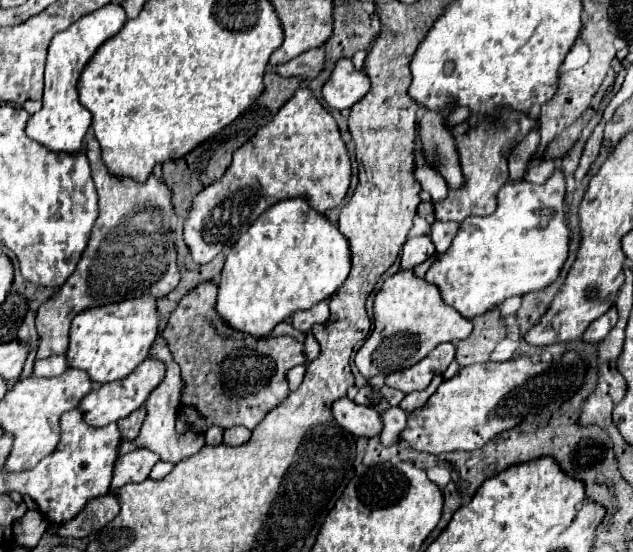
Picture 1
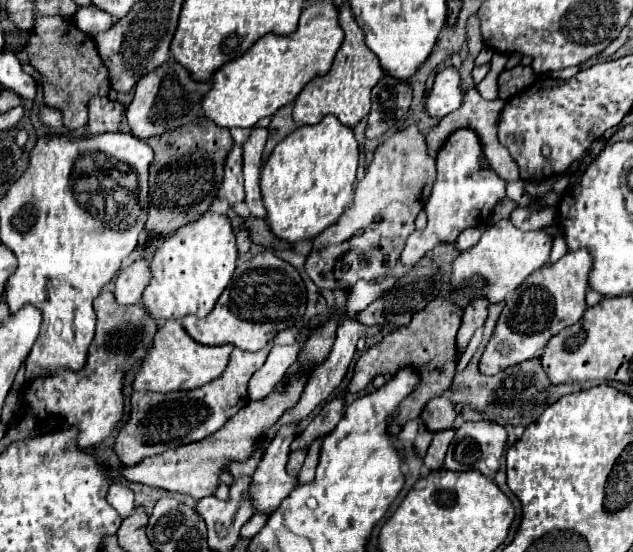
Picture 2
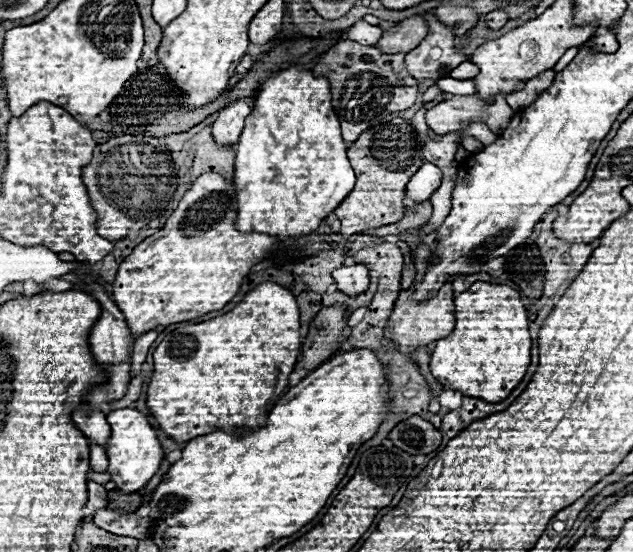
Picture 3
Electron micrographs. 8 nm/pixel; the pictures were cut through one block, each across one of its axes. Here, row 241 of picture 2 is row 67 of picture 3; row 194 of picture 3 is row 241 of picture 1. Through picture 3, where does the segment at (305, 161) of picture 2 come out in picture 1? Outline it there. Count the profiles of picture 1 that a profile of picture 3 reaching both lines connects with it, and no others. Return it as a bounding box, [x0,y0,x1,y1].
[216,198,348,338]

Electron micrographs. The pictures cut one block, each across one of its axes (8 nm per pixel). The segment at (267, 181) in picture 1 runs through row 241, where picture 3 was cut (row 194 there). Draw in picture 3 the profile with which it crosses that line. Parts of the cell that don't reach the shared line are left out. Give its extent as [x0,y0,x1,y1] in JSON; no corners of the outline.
[114,172,280,338]

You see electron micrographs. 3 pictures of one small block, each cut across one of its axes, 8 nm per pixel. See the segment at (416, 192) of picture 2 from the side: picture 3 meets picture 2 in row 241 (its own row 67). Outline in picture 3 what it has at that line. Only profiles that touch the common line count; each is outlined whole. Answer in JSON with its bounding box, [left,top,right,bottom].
[314,40,418,142]

